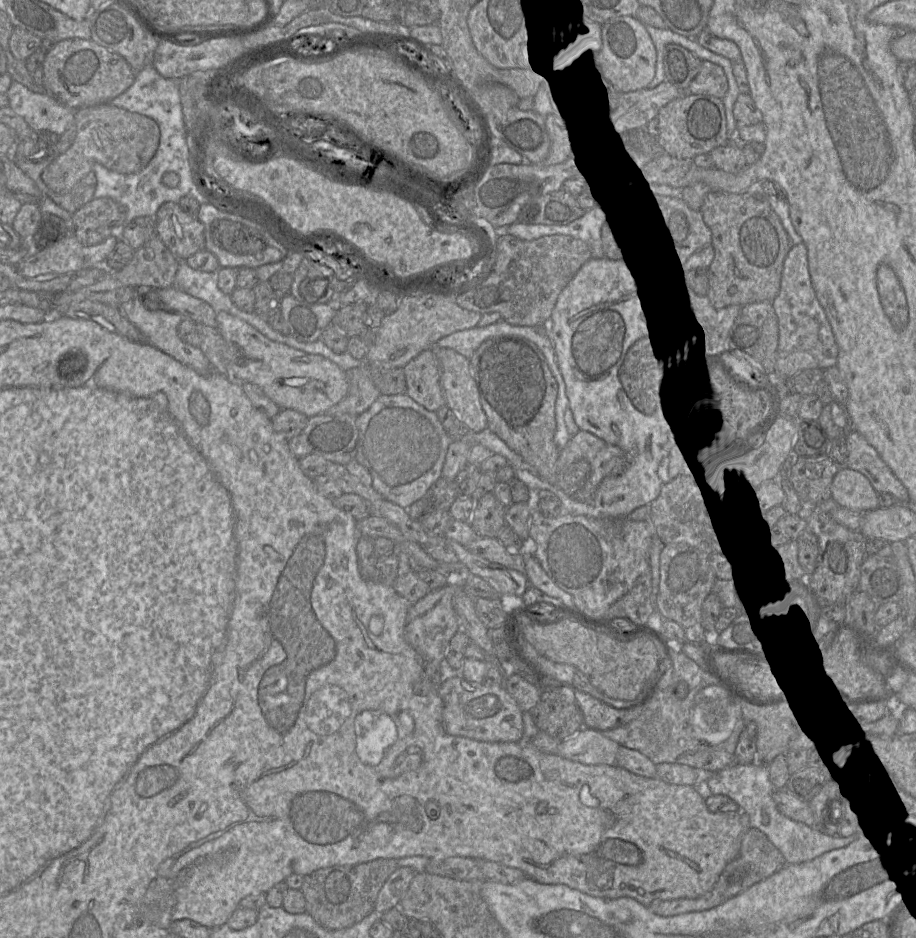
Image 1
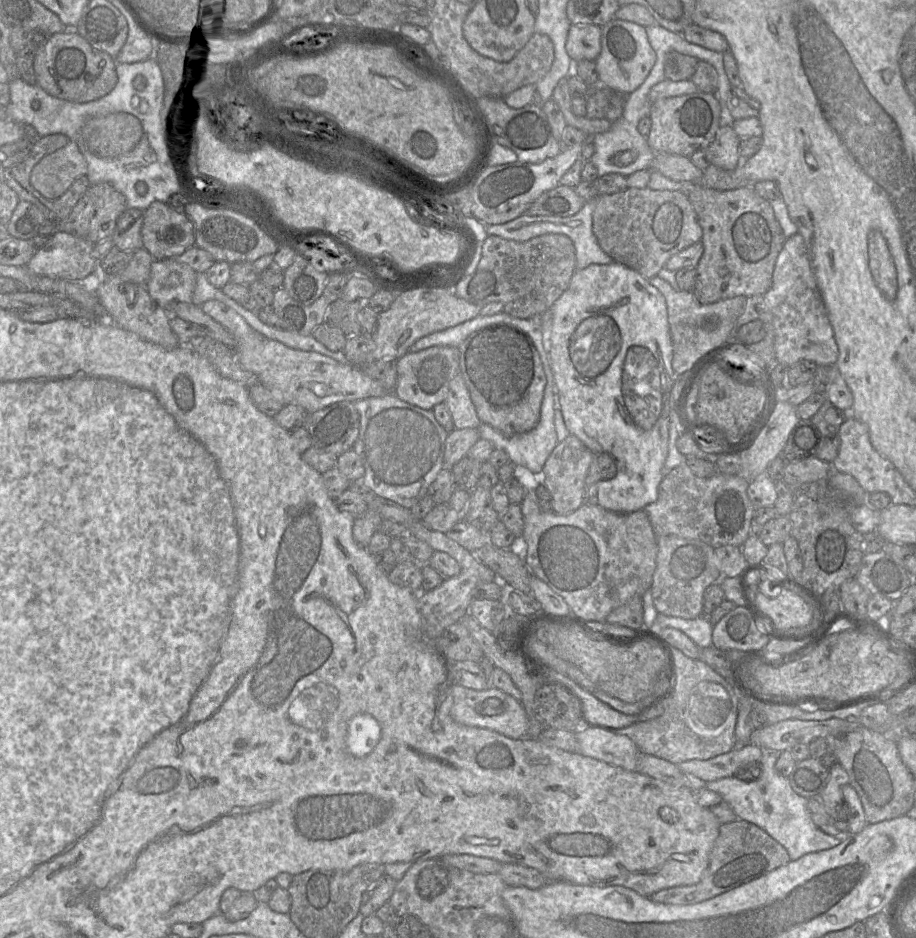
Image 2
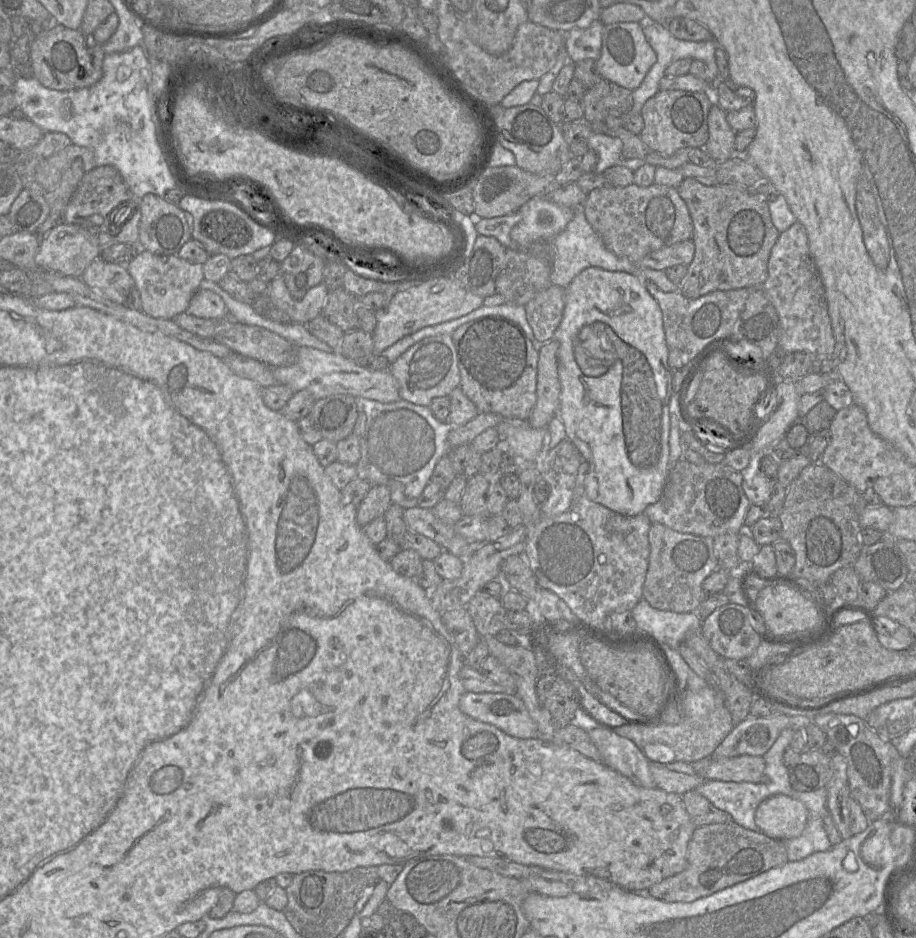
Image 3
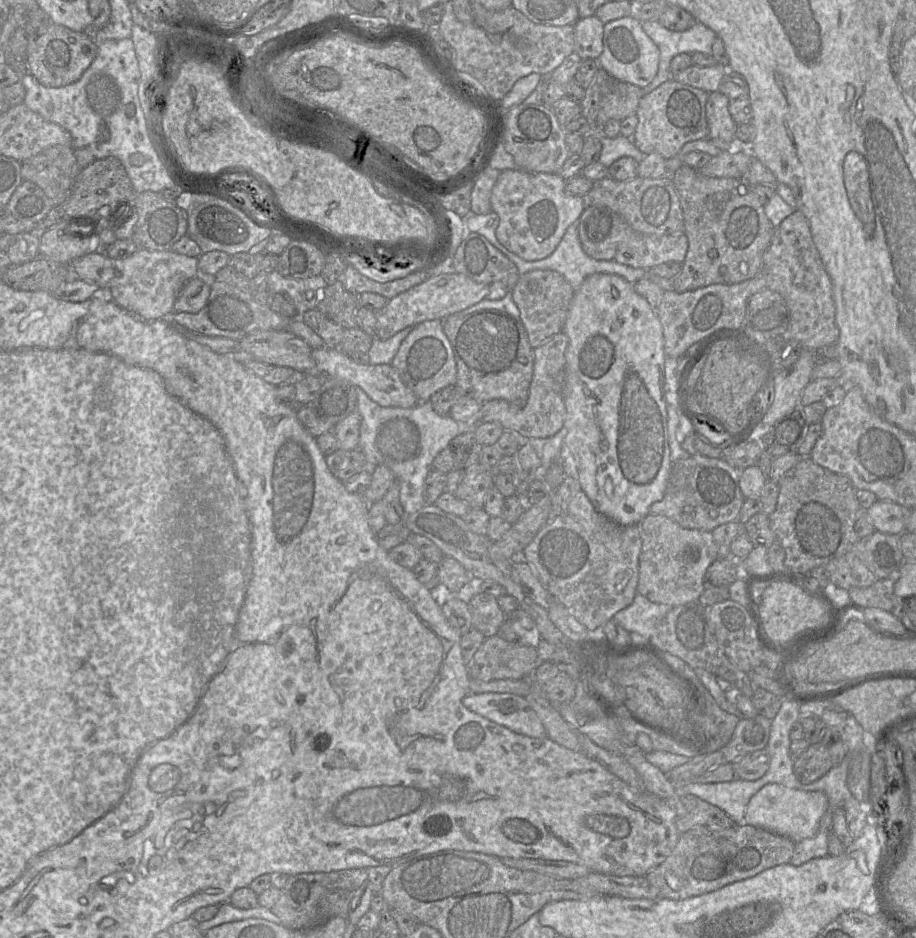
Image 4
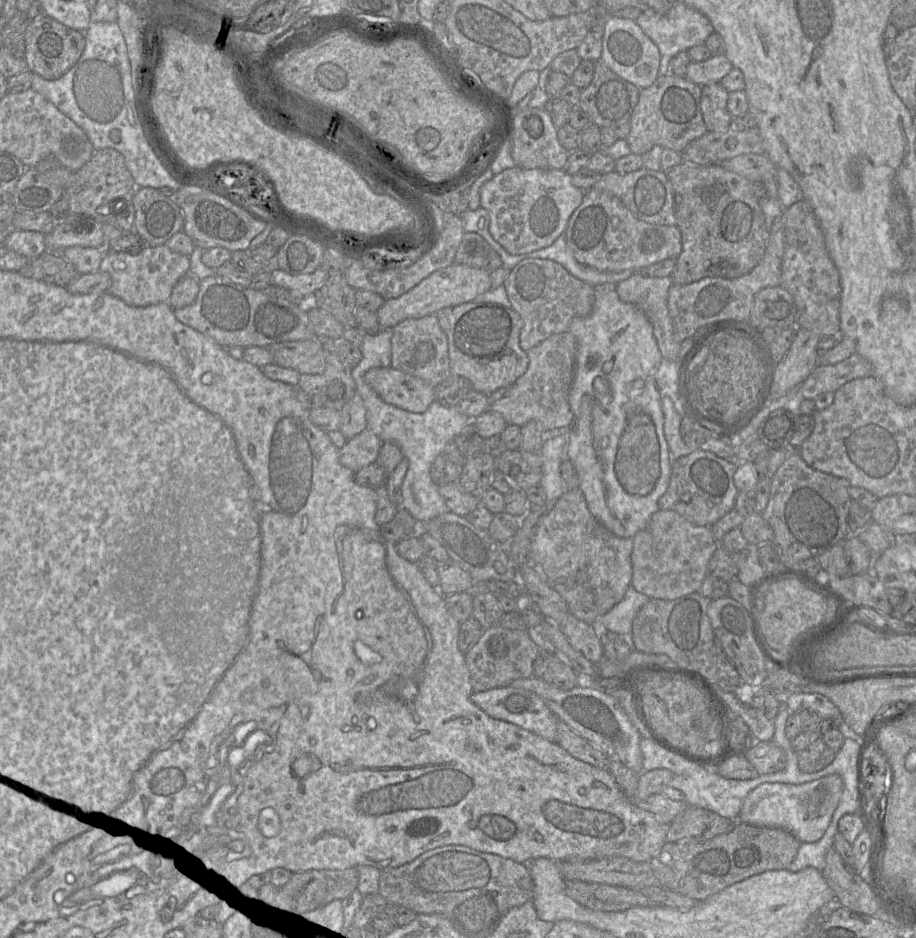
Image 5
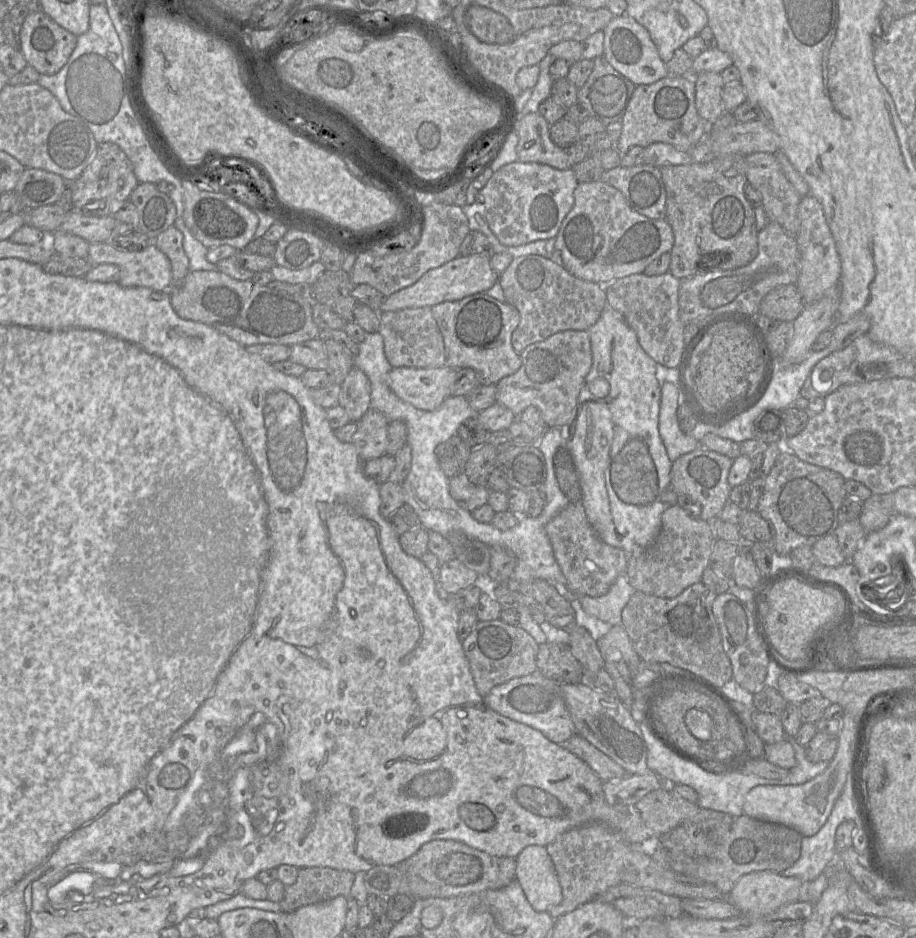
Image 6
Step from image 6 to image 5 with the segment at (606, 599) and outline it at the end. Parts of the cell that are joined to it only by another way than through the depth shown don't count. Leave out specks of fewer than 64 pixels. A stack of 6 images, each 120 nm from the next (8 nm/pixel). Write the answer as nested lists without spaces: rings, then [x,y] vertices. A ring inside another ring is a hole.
[[[629,586],[622,600],[608,612],[598,616],[592,624],[603,625],[608,631],[621,636],[630,648],[630,653],[635,650],[632,642],[632,623],[649,597],[637,592]]]

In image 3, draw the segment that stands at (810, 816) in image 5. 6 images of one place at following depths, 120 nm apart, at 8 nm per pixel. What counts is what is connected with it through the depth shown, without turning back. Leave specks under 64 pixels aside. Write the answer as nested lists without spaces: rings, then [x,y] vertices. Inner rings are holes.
[[[782,794],[762,801],[755,812],[755,823],[760,832],[776,840],[799,837],[806,827],[807,819],[805,805]]]

